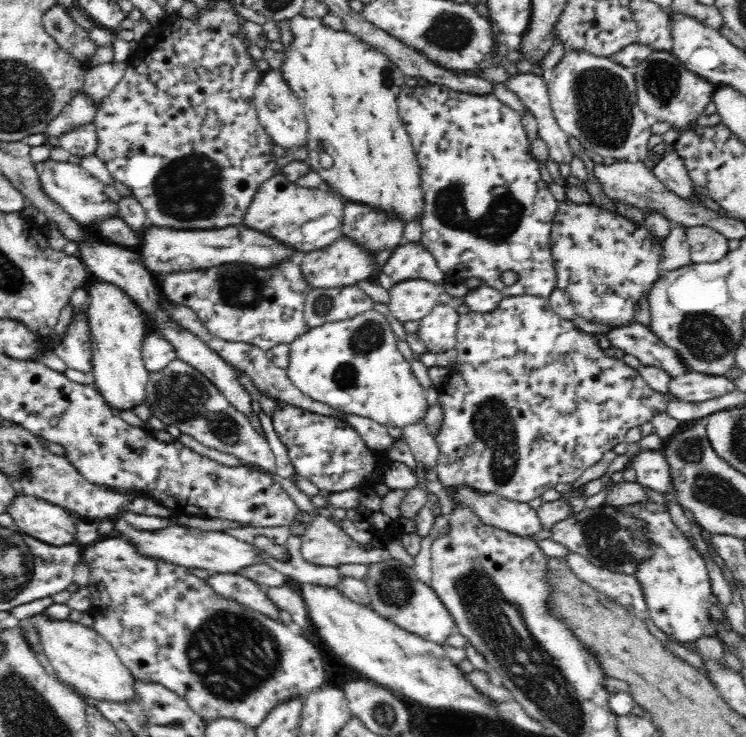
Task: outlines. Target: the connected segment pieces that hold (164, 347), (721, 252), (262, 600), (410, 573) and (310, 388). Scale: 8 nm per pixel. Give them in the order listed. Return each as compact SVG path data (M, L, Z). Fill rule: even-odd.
M156 333L144 336L141 353L149 372L158 372L177 359L177 352L172 343Z
M709 226L684 227L684 234L691 246L691 262L717 263L728 254L728 239Z
M214 572L210 573L206 583L218 595L232 599L248 609L257 610L278 621L278 616L281 614L280 609L272 603L266 594L266 589L262 590L261 585L256 581L238 573Z
M390 557L382 562L369 564L367 568L368 573L363 581L368 587L369 607L380 616L436 644L444 644L447 638L456 632L452 615L435 590L418 579L413 566Z
M374 309L354 318L327 322L311 328L290 343L286 374L305 397L328 404L330 408L338 409L342 413L370 418L387 428L396 427L402 430L424 419L429 403L426 390L412 373L410 361L400 352L396 338L386 316Z

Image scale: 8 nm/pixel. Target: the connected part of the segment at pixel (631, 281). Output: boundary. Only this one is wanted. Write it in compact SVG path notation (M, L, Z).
M566 200L559 204L551 230L551 253L555 262L557 288L565 290L574 305L575 314L593 323L610 328L629 325L634 318L634 306L644 292L649 292L661 277L659 262L664 240L659 241L644 225L632 223L619 213L612 213L592 203L575 204Z

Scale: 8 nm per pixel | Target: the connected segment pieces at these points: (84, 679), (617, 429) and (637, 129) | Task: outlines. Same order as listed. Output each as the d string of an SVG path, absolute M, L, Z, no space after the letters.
M44 613L31 616L33 629L39 632L42 651L46 654L53 674L66 685L72 686L82 697L90 696L97 701L109 700L110 702L128 702L132 698L136 699L135 676L128 670L128 667L118 658L114 647L93 628L86 627L78 622L70 620L56 620L48 618Z
M530 295L503 297L496 310L488 313L470 311L459 314L457 338L455 346L457 357L450 367L450 377L444 391L439 394L438 405L444 409L444 421L435 440L440 450L436 462L438 479L450 494L460 485L468 485L480 493L496 493L502 498L520 502L530 502L557 484L572 484L580 478L583 472L602 461L606 450L613 450L616 445L624 443L626 434L631 428L640 427L647 422L652 422L658 414L667 412L669 394L658 393L652 389L637 369L628 366L623 359L604 355L603 349L598 345L598 340L593 333L582 332L573 321L562 318L550 307L548 297Z
M571 51L547 75L548 98L552 113L560 128L569 136L574 136L592 154L600 154L608 161L648 159L648 140L652 134L646 115L640 110L634 71L612 61L608 57L596 57L586 51Z

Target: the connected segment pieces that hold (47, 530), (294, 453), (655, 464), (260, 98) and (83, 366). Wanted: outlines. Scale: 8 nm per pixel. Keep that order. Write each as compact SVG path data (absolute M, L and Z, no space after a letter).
M16 495L7 513L19 530L50 546L68 546L76 538L80 518L41 498Z
M280 401L277 402L276 409L273 412L272 422L274 431L286 447L287 455L292 465L294 465L294 469L296 469L296 474L315 484L320 491L334 493L350 490L355 488L356 485L358 485L358 488L370 486L372 489L376 484L383 483L384 476L381 472L386 462L384 452L368 448L364 440L356 433L356 430L348 425L348 422L321 416Z
M662 449L641 450L632 457L632 469L636 471L636 481L662 494L673 490L671 469Z
M270 69L260 76L253 101L265 134L268 134L275 144L282 146L285 150L307 144L308 125L302 103L284 80L281 70Z
M85 313L72 318L66 328L66 336L59 341L53 352L72 370L86 373L92 371L91 336Z

